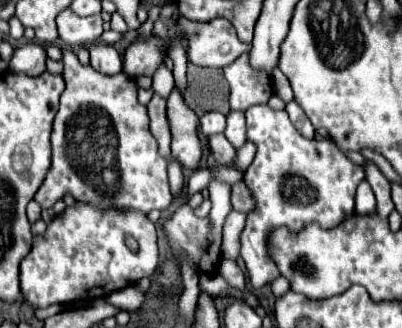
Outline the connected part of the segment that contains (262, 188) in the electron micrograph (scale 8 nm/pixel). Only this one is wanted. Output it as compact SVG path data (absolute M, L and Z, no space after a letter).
M251 106L245 118L247 140L255 144L257 154L243 176L255 208L247 214L247 224L241 232L241 258L247 266L251 286L261 288L281 276L267 247L271 232L285 226L291 234L297 234L311 222L319 222L325 230L339 226L355 212L355 190L365 172L345 158L331 140L303 138L289 122L285 110L275 112L269 106Z

